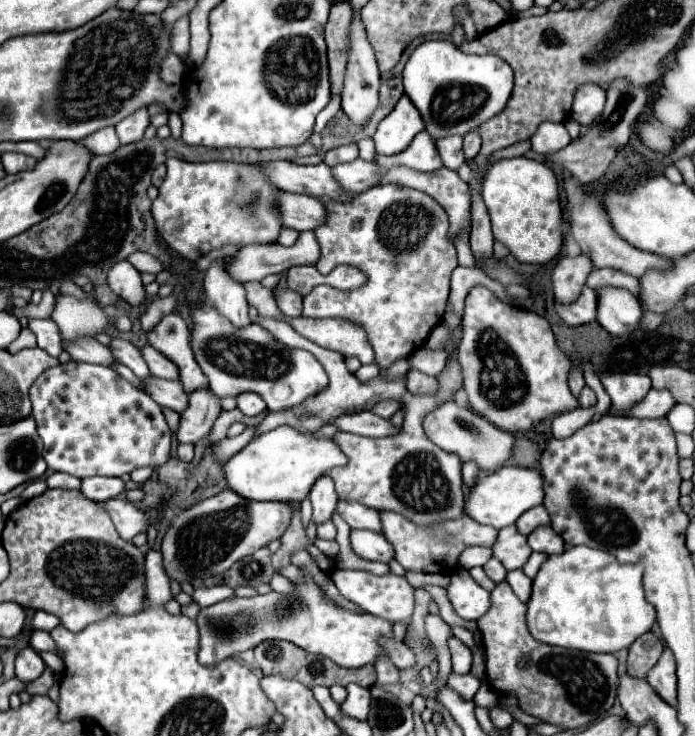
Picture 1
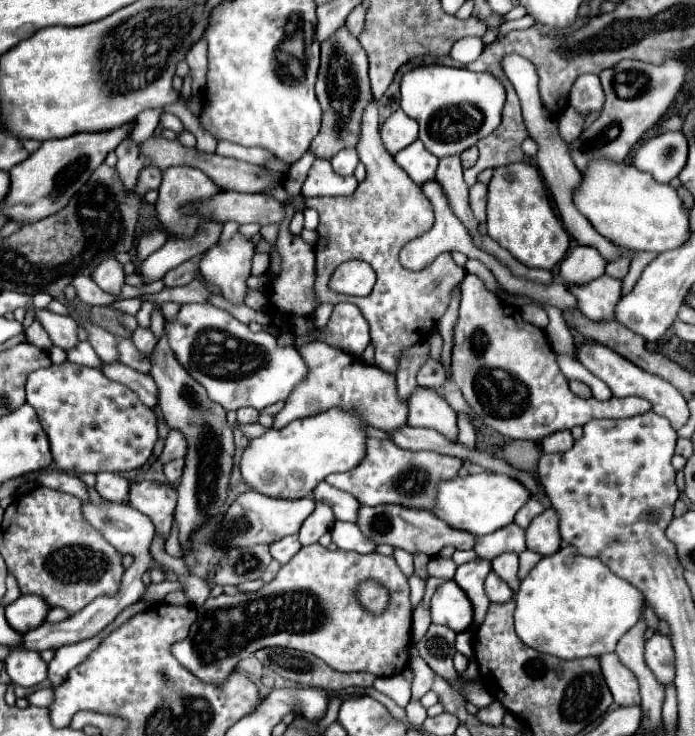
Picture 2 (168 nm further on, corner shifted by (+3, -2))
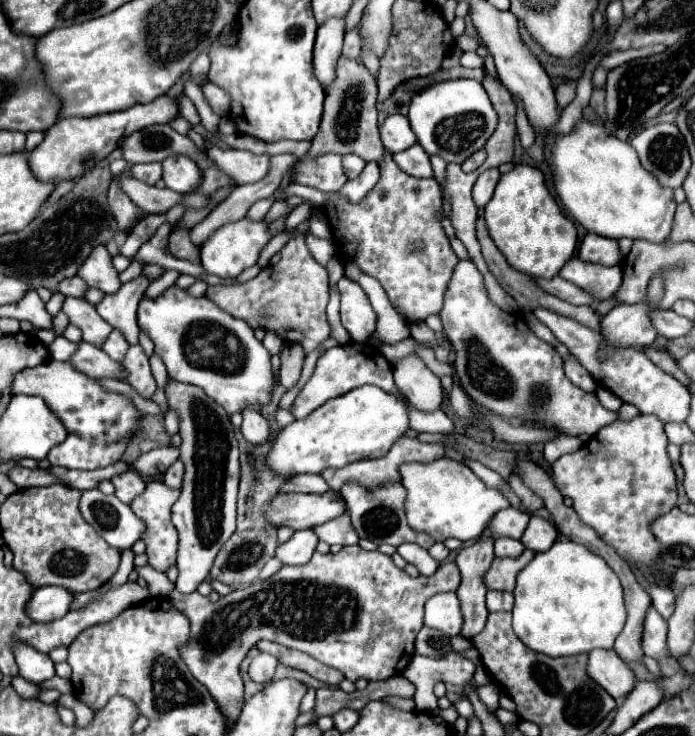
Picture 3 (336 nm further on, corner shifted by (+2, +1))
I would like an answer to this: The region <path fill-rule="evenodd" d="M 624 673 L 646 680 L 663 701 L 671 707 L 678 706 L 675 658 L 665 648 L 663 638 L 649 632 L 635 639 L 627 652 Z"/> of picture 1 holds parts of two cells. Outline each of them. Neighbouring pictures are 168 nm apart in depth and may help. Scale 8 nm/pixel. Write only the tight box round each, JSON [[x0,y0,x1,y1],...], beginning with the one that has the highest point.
[[624,633,664,680],[646,648,678,707]]

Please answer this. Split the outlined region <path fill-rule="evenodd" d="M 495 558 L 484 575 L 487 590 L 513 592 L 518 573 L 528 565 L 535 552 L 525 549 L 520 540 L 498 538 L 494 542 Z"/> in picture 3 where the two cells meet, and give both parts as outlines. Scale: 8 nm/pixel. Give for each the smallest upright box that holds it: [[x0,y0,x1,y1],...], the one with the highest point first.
[[494,538,524,558],[484,549,535,592]]

